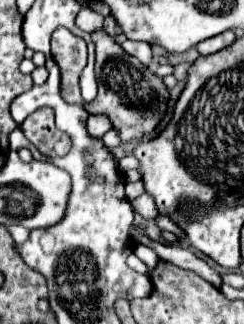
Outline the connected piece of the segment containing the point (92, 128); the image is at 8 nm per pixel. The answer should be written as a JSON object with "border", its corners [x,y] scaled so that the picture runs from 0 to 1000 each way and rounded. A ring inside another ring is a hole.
{"border":[[[369,352],[369,358],[361,358],[352,395],[361,395],[361,407],[369,407],[377,426],[418,426],[418,420],[459,395],[459,383],[451,383],[451,370],[443,370],[434,358]]]}

